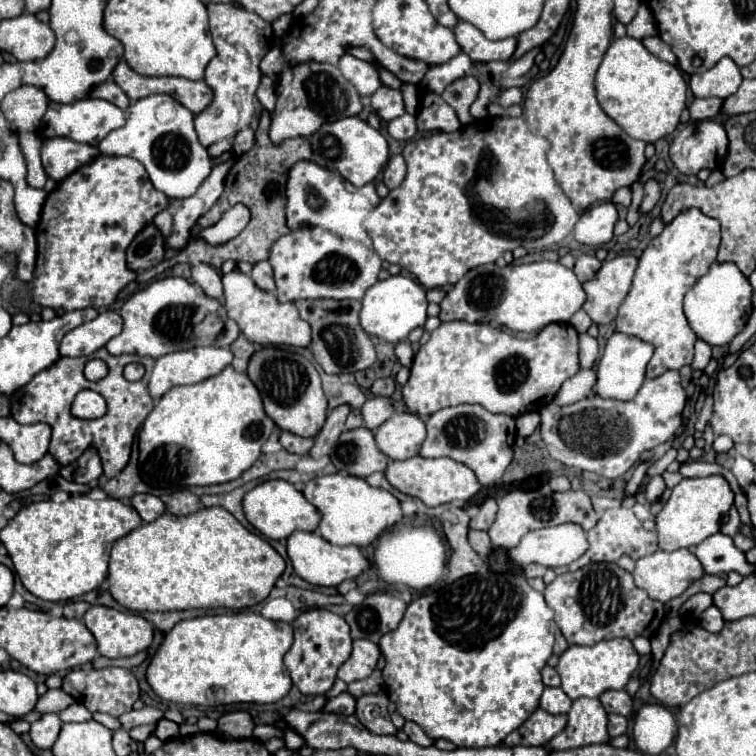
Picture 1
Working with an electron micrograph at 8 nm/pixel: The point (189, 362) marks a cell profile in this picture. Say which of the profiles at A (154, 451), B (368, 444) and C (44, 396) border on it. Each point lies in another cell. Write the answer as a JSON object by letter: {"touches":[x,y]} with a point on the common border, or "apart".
{"A":{"touches":[192,384]},"B":"apart","C":{"touches":[148,382]}}

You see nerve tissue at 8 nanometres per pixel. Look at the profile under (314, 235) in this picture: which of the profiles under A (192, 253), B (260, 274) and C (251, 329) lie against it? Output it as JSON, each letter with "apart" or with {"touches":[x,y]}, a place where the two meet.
{"A":{"touches":[274,242]},"B":{"touches":[273,275]},"C":{"touches":[280,301]}}

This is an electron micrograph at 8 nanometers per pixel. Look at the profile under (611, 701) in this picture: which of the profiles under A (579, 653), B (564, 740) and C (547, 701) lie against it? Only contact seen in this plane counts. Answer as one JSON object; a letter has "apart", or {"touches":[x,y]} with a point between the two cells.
{"A":{"touches":[611,689]},"B":{"touches":[602,706]},"C":"apart"}

